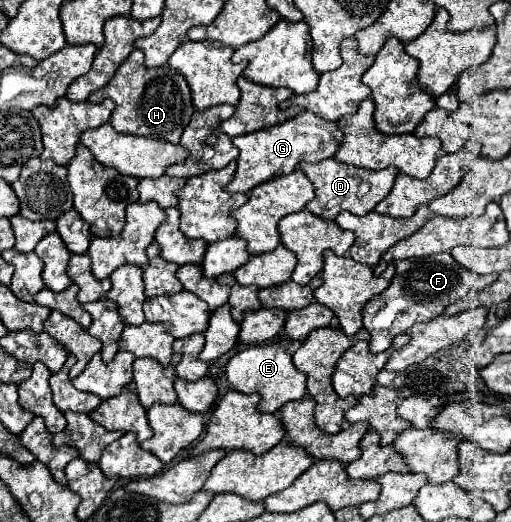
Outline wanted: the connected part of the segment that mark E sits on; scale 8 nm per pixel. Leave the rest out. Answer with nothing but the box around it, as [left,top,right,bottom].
[226,343,306,413]

